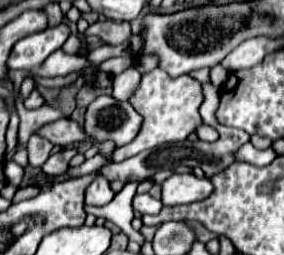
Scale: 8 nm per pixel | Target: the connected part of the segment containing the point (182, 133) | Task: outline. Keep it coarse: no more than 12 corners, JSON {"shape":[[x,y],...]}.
{"shape":[[145,73],[129,101],[143,113],[113,161],[183,141],[201,123],[201,83]]}

